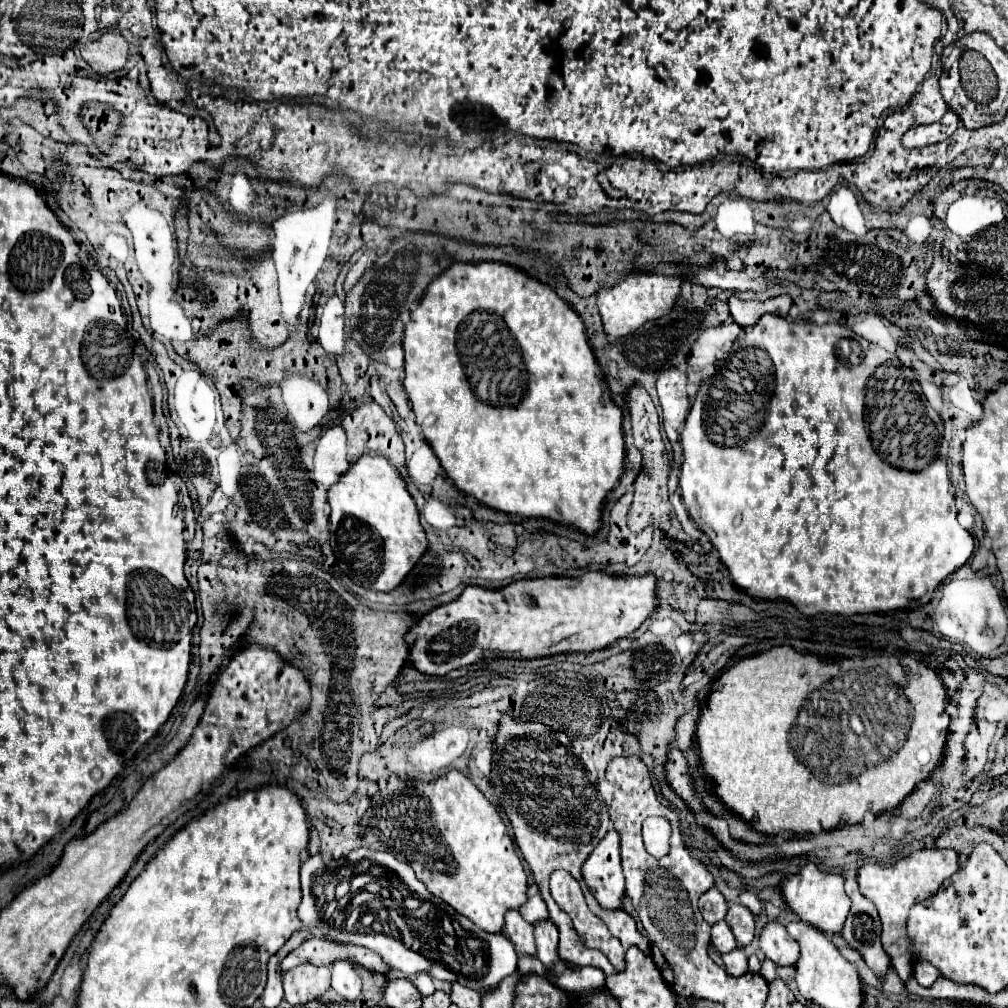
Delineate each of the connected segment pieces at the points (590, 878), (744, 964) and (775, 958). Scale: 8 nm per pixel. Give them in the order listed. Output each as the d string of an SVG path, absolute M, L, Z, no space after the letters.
M608 830L602 842L590 852L582 864L582 874L588 890L602 908L620 908L624 876L620 866L620 836L616 830Z
M736 949L732 952L721 954L721 959L730 976L739 977L749 970L748 957L742 952L742 949Z
M768 920L758 936L760 950L764 952L766 958L770 958L774 964L780 966L790 966L796 964L800 948L798 942L790 938L786 928L778 920Z

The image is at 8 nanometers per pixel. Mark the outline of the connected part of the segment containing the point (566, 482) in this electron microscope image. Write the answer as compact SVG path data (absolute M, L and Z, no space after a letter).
M452 262L434 282L412 310L412 318L404 328L404 388L412 402L416 422L420 424L426 442L434 448L444 472L454 484L472 494L478 502L502 510L508 514L520 514L528 518L550 518L560 524L574 526L586 534L594 534L600 528L602 500L608 490L614 488L624 468L624 436L622 436L622 412L614 404L604 374L594 358L594 352L584 334L582 318L566 304L550 286L538 282L526 272L504 262Z

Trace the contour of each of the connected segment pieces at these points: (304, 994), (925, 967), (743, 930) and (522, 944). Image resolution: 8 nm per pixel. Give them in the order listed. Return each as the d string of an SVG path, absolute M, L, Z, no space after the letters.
M302 964L282 974L284 994L290 1004L308 1004L330 990L330 968Z
M928 962L916 964L916 978L918 978L918 982L922 982L924 988L930 988L938 976L940 976L940 972L934 966L930 966Z
M732 904L726 912L728 926L732 928L738 946L748 946L754 940L754 914L742 906L742 904Z
M518 910L506 912L504 934L512 940L518 954L536 954L536 944L532 936L532 924L528 924Z

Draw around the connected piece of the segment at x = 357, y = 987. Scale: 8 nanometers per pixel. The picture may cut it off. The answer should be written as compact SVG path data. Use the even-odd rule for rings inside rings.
M338 960L332 966L332 988L344 998L344 1000L356 1000L356 996L362 990L362 980L354 972L354 964L346 960Z

